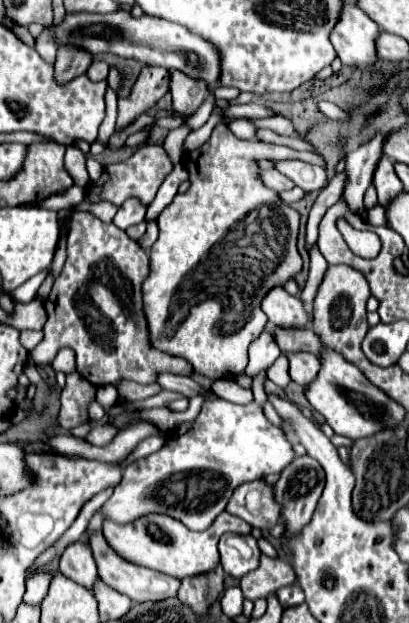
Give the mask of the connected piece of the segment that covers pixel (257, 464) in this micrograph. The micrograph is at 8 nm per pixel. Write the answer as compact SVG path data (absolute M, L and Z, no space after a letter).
M264 373L254 377L254 385L252 385L254 401L250 405L234 405L224 399L204 401L198 417L194 421L182 423L178 429L174 429L172 437L166 441L166 445L160 451L128 465L124 471L122 483L114 489L114 495L102 505L102 509L92 517L88 531L102 529L102 521L106 517L110 517L116 523L130 523L146 513L164 513L164 515L170 515L170 517L182 521L188 529L204 531L224 511L226 503L230 501L230 497L238 485L242 485L246 481L262 479L264 475L270 475L270 473L280 473L286 465L290 465L294 459L290 441L284 437L280 427L272 425L262 413L262 405L266 401L262 381L266 378Z

